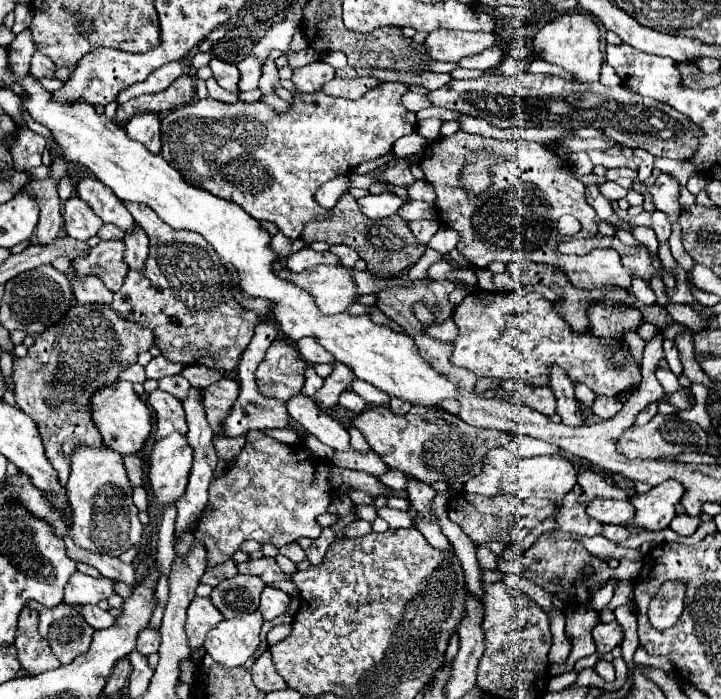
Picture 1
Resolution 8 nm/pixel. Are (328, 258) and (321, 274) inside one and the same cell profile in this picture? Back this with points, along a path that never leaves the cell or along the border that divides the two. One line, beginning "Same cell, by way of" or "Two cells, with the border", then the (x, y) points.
Two cells, with the border (284, 259), (285, 264), (296, 273), (304, 272), (306, 269), (314, 268), (316, 265), (336, 266), (341, 264)

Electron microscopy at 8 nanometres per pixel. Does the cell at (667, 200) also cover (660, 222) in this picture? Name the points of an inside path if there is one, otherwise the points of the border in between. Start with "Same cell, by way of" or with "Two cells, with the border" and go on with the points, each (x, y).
Two cells, with the border (656, 210), (665, 211), (669, 215), (669, 220), (671, 224)

